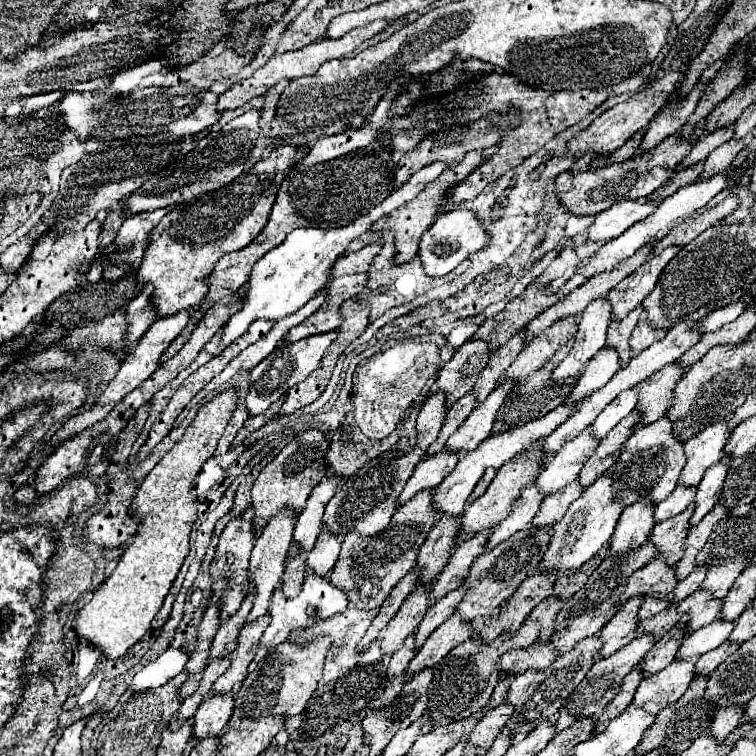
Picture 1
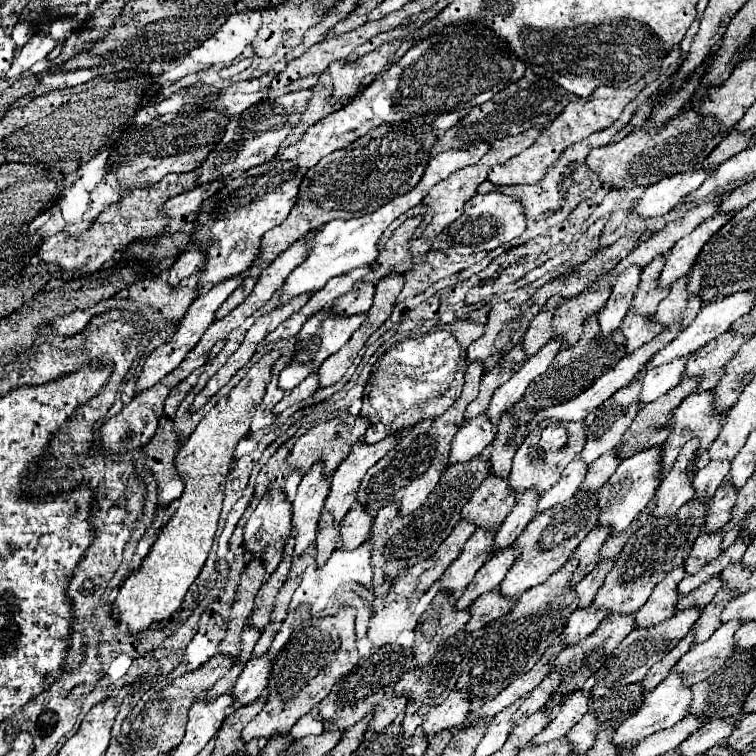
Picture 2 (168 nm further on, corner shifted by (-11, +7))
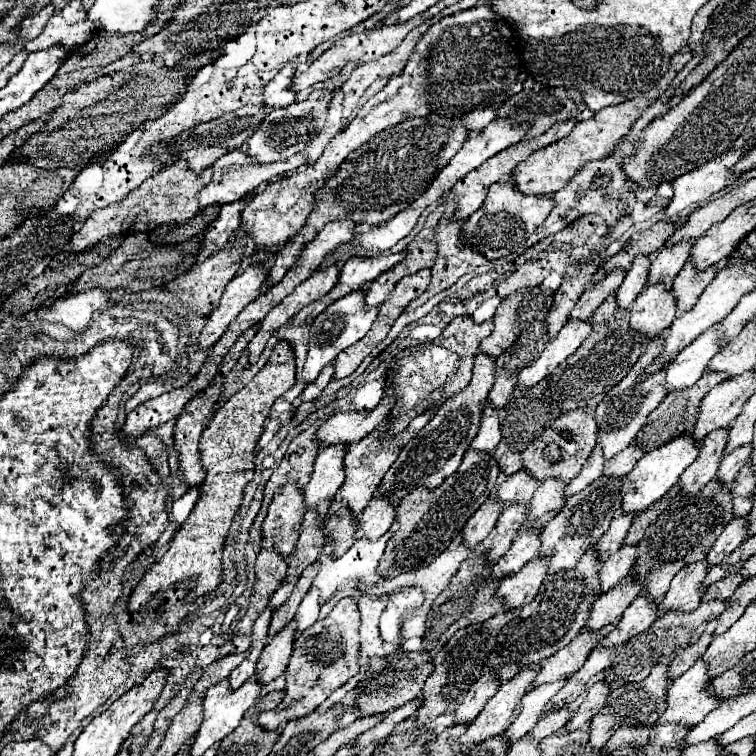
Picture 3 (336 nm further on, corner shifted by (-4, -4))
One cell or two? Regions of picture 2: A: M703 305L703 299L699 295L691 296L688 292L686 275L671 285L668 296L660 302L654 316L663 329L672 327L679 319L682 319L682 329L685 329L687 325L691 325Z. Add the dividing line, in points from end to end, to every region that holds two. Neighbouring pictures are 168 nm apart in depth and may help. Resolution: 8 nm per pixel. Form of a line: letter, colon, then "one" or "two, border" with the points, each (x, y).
A: one

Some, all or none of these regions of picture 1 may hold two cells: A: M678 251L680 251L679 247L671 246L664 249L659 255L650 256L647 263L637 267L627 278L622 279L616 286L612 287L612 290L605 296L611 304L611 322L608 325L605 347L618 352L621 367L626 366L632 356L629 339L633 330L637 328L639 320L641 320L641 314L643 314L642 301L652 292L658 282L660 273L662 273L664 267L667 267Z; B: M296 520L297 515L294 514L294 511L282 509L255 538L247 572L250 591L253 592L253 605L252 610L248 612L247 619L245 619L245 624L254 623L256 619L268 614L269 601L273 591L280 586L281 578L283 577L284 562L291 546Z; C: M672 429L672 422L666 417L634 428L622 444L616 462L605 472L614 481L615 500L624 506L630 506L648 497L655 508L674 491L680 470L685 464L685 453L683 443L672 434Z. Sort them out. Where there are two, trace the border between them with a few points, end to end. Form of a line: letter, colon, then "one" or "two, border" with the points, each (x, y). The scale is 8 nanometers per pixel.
A: two, border (640, 306), (636, 306), (622, 318), (611, 322)
B: one
C: one

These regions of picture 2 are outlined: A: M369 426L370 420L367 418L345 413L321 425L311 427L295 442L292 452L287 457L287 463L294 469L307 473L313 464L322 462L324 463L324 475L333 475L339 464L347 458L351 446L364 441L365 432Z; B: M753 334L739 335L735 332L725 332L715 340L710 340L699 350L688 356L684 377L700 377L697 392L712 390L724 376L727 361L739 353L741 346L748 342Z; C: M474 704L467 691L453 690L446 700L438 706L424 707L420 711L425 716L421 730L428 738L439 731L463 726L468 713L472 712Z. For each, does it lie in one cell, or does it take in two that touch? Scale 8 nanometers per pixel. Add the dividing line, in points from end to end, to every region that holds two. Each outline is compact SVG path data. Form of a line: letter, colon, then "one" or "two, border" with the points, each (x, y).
A: one
B: one
C: one

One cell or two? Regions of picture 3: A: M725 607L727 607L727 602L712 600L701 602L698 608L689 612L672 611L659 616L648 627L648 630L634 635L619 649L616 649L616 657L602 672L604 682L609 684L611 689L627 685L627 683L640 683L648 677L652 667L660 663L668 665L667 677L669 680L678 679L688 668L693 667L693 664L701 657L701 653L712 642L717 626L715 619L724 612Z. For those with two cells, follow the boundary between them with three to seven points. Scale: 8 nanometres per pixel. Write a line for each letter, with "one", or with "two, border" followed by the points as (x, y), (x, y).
A: two, border (714, 620), (710, 620), (697, 639), (686, 646), (668, 665)

